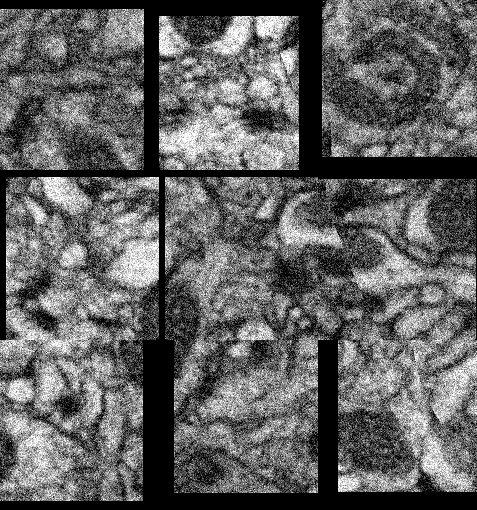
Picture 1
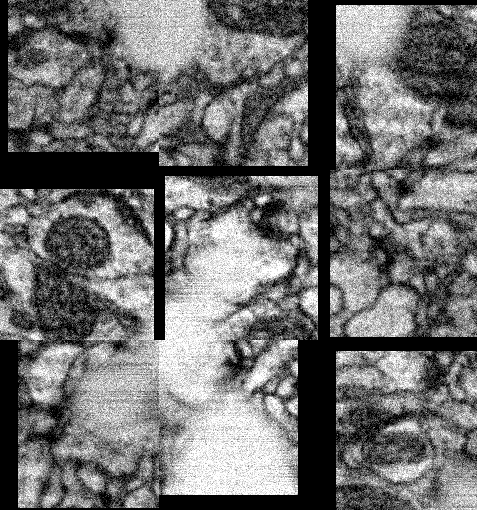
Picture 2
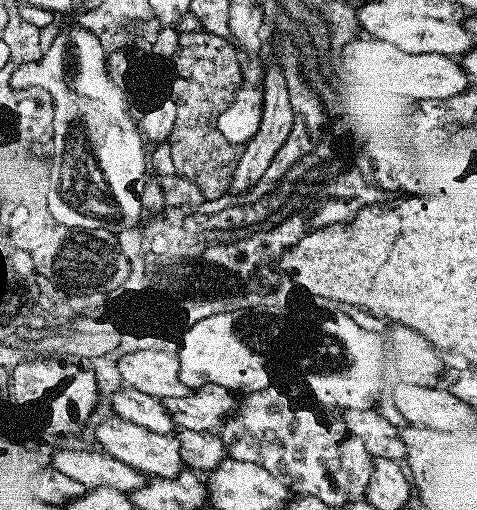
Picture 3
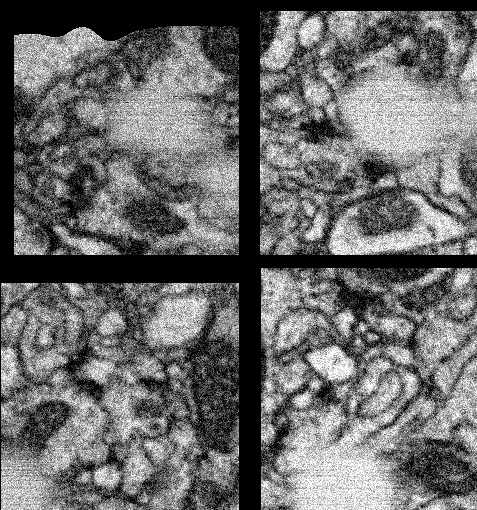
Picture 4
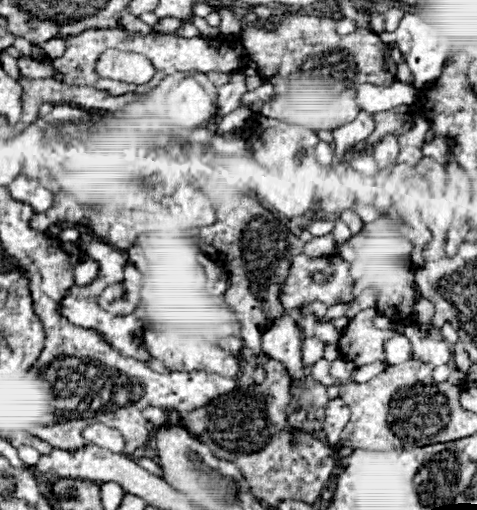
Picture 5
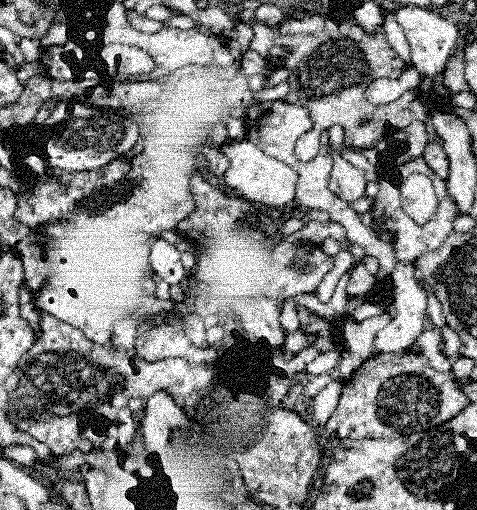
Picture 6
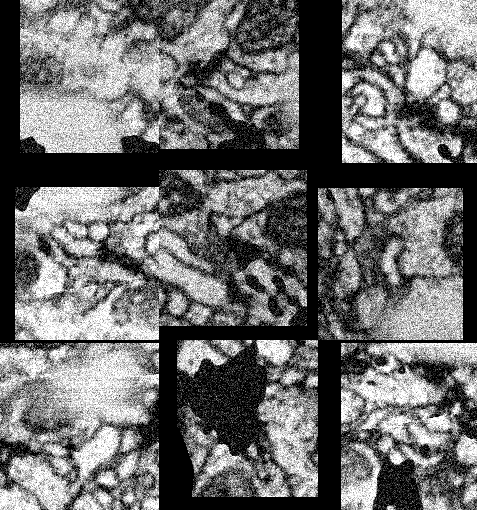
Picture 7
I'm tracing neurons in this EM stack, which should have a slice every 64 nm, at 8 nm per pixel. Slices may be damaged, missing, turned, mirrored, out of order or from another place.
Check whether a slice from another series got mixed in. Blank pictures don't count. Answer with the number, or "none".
3

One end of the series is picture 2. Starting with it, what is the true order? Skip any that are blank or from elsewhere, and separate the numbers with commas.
2, 6, 5, 7, 1, 4

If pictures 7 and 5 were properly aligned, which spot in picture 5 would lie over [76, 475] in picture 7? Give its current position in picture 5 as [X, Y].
[333, 160]

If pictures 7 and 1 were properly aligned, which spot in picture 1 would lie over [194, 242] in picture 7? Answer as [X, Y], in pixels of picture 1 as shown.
[298, 488]

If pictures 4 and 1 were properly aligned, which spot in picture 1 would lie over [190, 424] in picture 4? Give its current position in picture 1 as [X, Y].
[112, 353]

